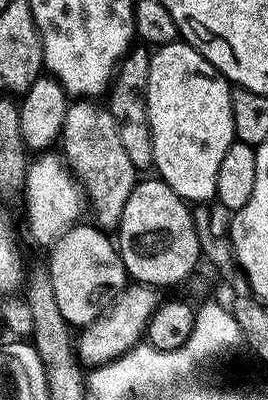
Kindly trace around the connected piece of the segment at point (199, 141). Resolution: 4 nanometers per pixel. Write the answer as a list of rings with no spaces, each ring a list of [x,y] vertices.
[[[161,44],[151,57],[146,95],[155,171],[160,171],[159,179],[165,180],[184,200],[211,201],[216,194],[222,158],[236,140],[234,114],[230,110],[233,85],[189,44]]]

